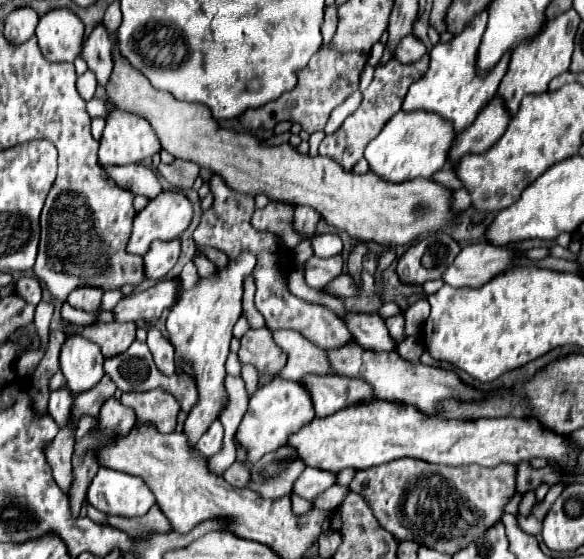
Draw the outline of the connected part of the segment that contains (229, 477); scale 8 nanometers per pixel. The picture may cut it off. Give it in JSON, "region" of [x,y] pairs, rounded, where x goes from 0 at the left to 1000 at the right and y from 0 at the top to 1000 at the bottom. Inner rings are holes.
{"region":[[[406,825],[385,843],[382,853],[385,853],[389,864],[396,864],[396,868],[402,868],[402,871],[420,871],[420,868],[426,868],[426,860],[430,860],[426,839],[423,839],[420,832],[406,828]]]}

